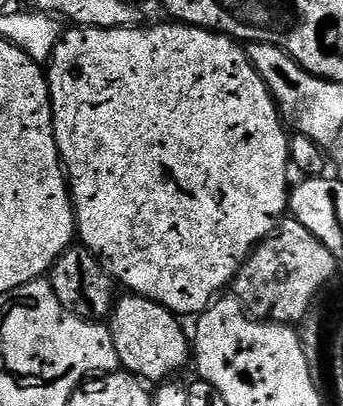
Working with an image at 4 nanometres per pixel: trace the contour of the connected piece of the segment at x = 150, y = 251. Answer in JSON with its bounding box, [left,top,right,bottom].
[46,21,290,317]

